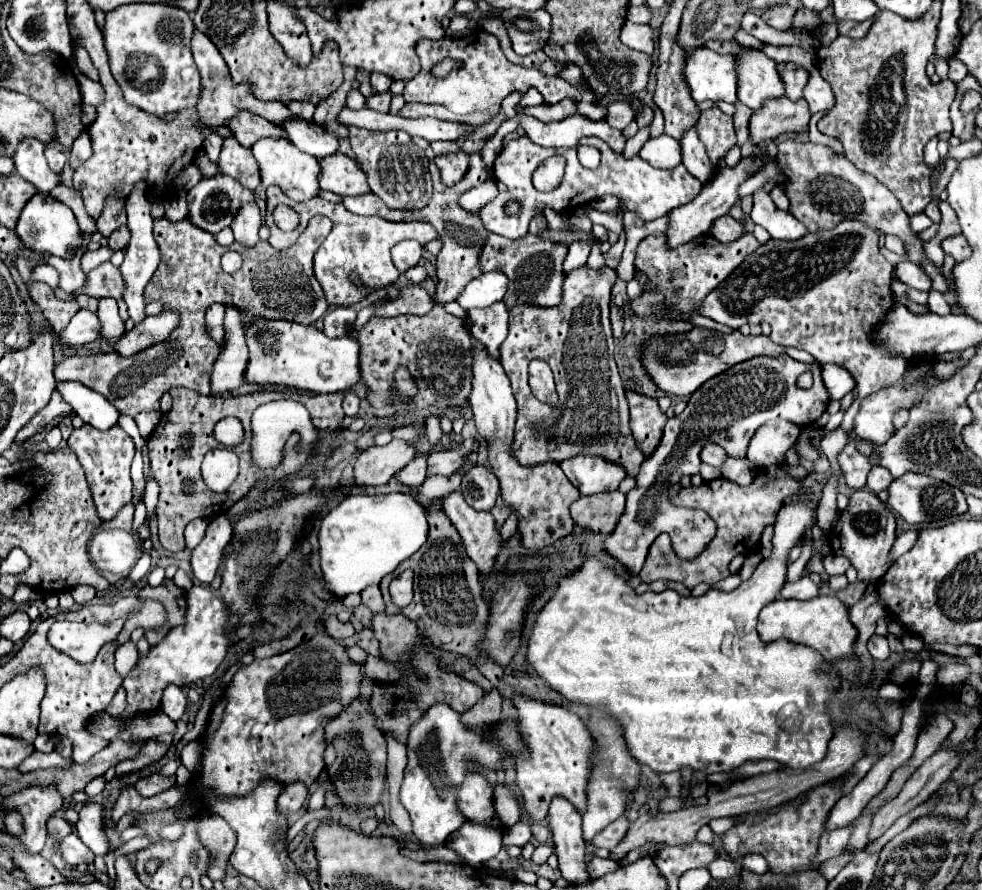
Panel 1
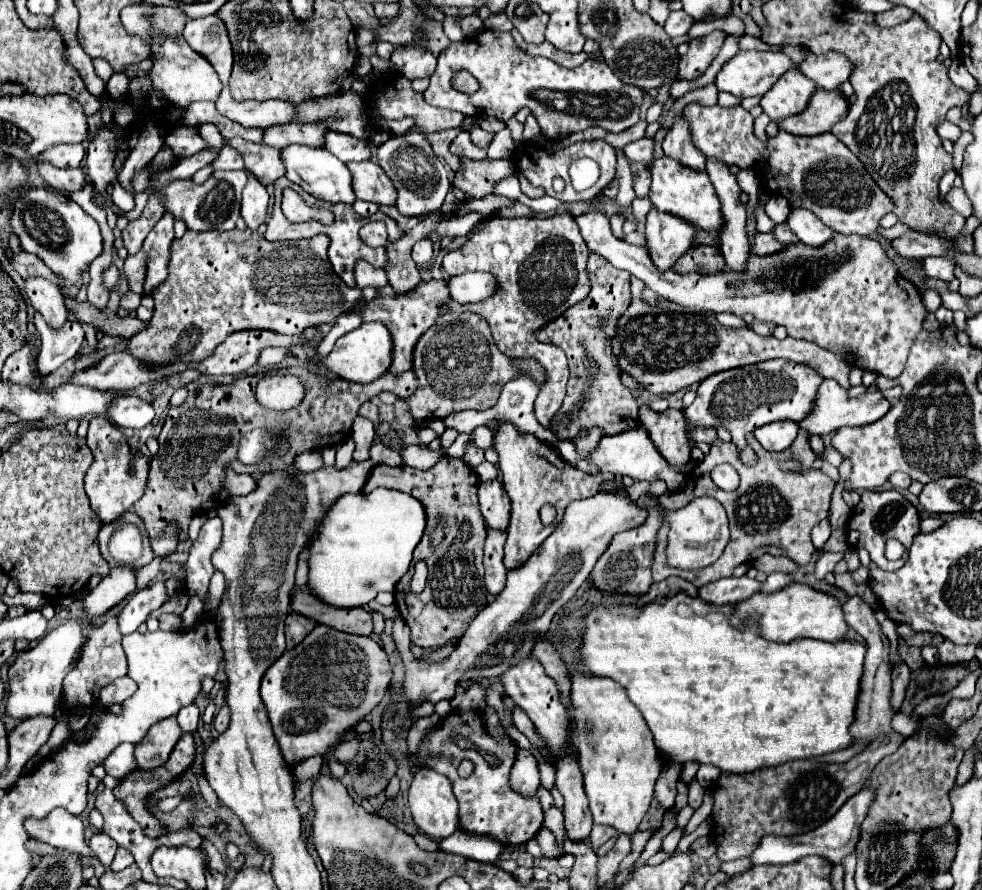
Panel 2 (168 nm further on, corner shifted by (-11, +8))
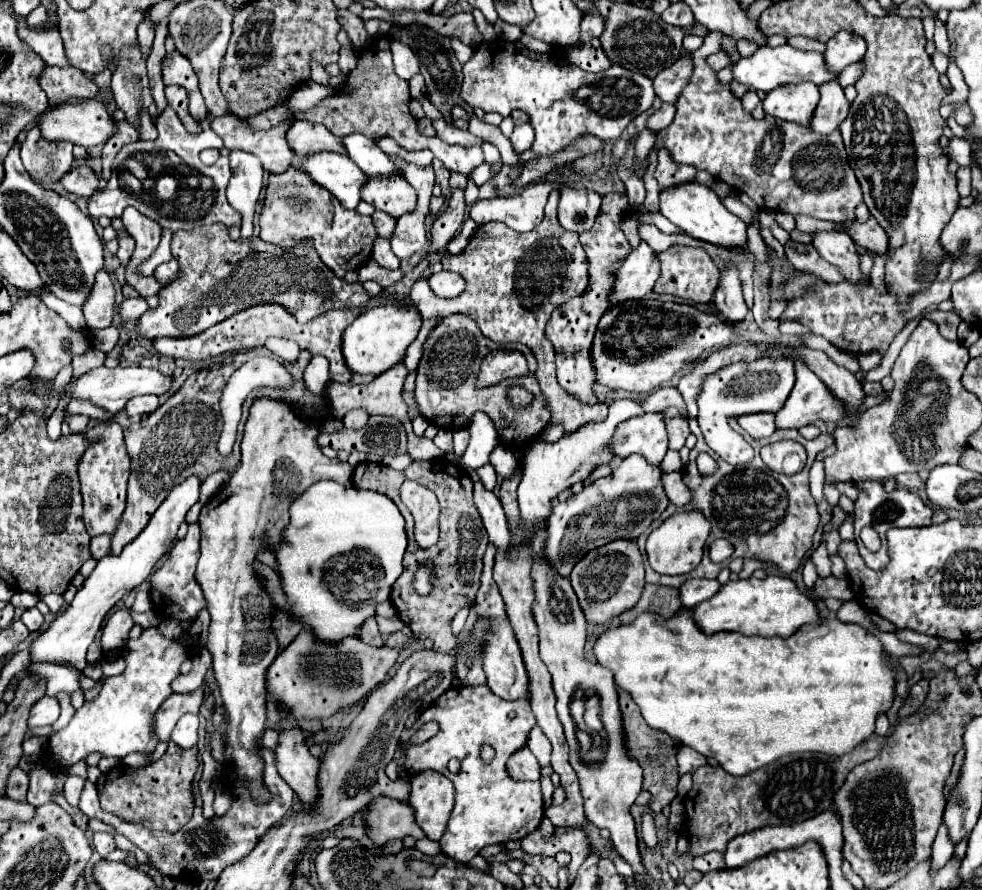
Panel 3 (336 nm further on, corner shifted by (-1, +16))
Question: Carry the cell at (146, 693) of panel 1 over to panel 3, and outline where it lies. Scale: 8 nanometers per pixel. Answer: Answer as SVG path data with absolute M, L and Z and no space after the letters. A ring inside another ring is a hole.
M149 628L143 630L137 640L129 640L121 654L127 662L125 672L113 678L105 678L99 696L91 702L85 702L81 710L75 712L69 726L51 738L49 750L53 752L49 754L53 754L53 762L57 764L59 772L51 774L49 766L41 766L29 774L29 804L47 804L53 800L53 792L63 792L67 770L75 762L85 760L91 752L101 752L103 756L117 758L123 758L131 752L141 752L145 756L151 756L155 752L159 740L153 728L153 716L163 700L173 694L171 682L179 676L179 666L189 658L189 652L175 640L161 636L157 628Z

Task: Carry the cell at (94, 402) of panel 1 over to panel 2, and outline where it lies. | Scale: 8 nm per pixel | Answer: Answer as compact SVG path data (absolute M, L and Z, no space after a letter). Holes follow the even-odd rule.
M117 396L107 408L107 418L119 428L143 428L153 420L155 412L147 400L133 396Z

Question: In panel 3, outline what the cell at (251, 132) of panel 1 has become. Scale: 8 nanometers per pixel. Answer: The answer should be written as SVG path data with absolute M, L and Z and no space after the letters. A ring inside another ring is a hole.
M293 120L291 128L287 132L287 142L299 158L311 156L311 154L317 154L323 150L347 154L345 146L341 144L341 138L333 136L327 128L323 128L321 124L313 124L313 122Z

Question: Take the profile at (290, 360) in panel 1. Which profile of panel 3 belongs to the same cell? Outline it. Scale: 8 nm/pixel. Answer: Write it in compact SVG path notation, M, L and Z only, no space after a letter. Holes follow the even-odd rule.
M383 304L375 308L367 308L351 326L347 326L343 334L343 356L351 372L357 374L381 374L397 362L403 362L409 344L417 338L421 328L421 314L415 306L397 306Z

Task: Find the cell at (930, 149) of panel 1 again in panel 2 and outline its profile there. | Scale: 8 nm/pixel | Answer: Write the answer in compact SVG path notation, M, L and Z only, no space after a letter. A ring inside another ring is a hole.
M943 122L943 124L939 124L939 128L937 128L937 132L939 132L939 136L945 140L957 140L959 136L961 136L961 130L959 130L959 126L955 126L955 124L951 124L951 122Z

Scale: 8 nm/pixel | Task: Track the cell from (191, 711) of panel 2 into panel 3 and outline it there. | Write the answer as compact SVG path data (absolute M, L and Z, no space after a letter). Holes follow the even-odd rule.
M185 714L181 720L175 724L171 742L175 742L179 748L193 748L197 746L197 730L199 730L199 716L197 714Z

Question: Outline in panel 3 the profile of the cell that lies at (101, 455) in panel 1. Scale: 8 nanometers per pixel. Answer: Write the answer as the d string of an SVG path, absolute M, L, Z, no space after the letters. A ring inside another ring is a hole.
M107 422L87 430L89 438L101 438L93 446L87 448L79 462L81 476L81 492L83 492L83 522L89 536L113 534L121 520L121 512L125 510L127 500L127 478L129 478L129 454L125 450L123 430L117 422Z

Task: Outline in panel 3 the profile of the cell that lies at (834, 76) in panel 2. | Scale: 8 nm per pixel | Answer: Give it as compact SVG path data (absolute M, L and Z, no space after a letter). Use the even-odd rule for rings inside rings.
M839 32L827 42L825 62L831 72L841 72L849 64L861 60L865 56L865 40L851 32Z

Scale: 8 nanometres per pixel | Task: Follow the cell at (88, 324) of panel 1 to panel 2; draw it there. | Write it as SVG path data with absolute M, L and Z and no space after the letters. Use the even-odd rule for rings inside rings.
M35 312L33 316L35 328L41 336L41 352L37 356L37 370L39 374L47 376L53 370L57 370L63 362L71 360L77 356L77 352L81 350L81 344L85 340L85 332L83 332L83 324L77 320L69 320L63 324L61 330L51 330L43 316L39 316L39 312Z

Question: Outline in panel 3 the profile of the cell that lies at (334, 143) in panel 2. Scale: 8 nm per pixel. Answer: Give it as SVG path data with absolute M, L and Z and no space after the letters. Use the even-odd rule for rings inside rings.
M351 134L343 138L349 158L369 176L369 178L389 178L401 176L399 166L377 146L375 140L365 138L363 134Z

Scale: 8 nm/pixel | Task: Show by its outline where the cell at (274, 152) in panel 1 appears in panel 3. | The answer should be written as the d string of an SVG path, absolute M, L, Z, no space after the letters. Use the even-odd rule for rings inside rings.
M319 152L315 156L301 158L299 166L323 188L327 188L347 210L355 210L361 202L361 188L367 176L349 160L349 156Z

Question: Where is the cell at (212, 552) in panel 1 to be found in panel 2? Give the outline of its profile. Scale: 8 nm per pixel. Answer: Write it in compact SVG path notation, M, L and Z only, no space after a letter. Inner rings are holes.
M209 518L205 522L205 526L199 532L199 538L193 542L191 552L189 552L189 560L185 562L187 574L185 574L185 592L193 594L197 592L201 598L205 596L205 592L209 590L209 580L215 572L213 564L211 564L211 556L215 552L215 548L219 548L219 540L221 540L221 520Z

